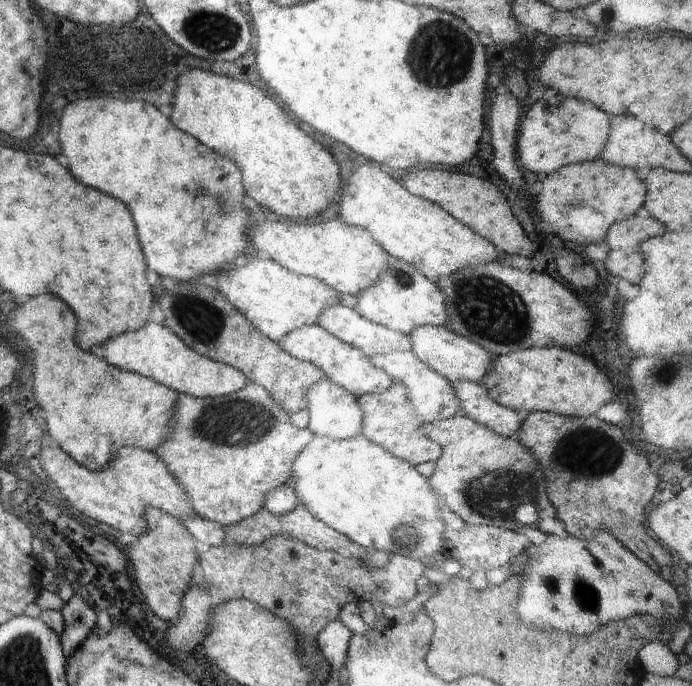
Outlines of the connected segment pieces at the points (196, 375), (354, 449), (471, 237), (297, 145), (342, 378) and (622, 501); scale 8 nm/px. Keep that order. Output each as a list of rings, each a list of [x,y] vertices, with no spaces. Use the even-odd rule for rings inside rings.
[[[148,324],[136,332],[112,336],[108,342],[102,344],[102,350],[104,350],[102,352],[104,360],[108,364],[122,370],[138,372],[142,376],[150,376],[152,380],[168,388],[174,388],[174,391],[180,395],[216,398],[238,392],[248,382],[240,370],[198,354],[188,348],[188,345],[184,344],[176,334],[172,334],[172,330],[160,324]]]
[[[314,435],[292,464],[292,476],[288,484],[294,488],[298,502],[304,504],[314,518],[365,549],[384,550],[392,557],[401,554],[417,561],[442,552],[447,531],[444,518],[440,515],[444,502],[430,488],[428,478],[420,478],[420,474],[408,462],[394,458],[384,448],[364,438],[360,435],[338,440]]]
[[[362,164],[352,172],[342,192],[338,214],[346,224],[368,230],[390,256],[410,262],[434,282],[462,268],[476,268],[492,262],[498,256],[492,242],[476,236],[468,226],[454,220],[438,204],[406,192],[376,164]]]
[[[188,70],[176,78],[176,94],[170,120],[182,132],[192,134],[196,140],[212,148],[218,156],[230,158],[242,172],[242,184],[248,196],[252,196],[264,208],[290,218],[310,218],[324,212],[338,192],[338,164],[334,158],[308,134],[298,130],[296,122],[260,88],[244,82],[230,80],[206,70]]]
[[[311,324],[310,326],[301,326],[288,332],[286,336],[277,342],[278,346],[301,361],[308,361],[315,364],[334,384],[338,384],[353,395],[379,393],[388,390],[395,381],[392,376],[386,374],[384,370],[376,368],[364,352],[354,348],[351,344],[342,342],[336,336],[332,336],[325,328],[320,325]]]
[[[536,411],[528,413],[520,432],[528,434],[524,436],[524,446],[534,452],[533,456],[548,480],[547,494],[557,518],[564,522],[570,535],[592,540],[602,528],[612,532],[612,536],[648,566],[668,564],[670,558],[664,548],[648,538],[644,530],[644,510],[656,494],[658,476],[650,472],[644,454],[626,442],[626,436],[616,426],[594,416],[568,418]]]

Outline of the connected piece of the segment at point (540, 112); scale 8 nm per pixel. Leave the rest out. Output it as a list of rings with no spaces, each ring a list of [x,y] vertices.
[[[562,96],[538,100],[536,104],[530,106],[526,118],[522,120],[522,130],[516,142],[520,164],[532,170],[534,174],[550,174],[566,164],[592,160],[604,146],[608,124],[610,124],[608,114],[604,114],[602,110],[588,102]]]

